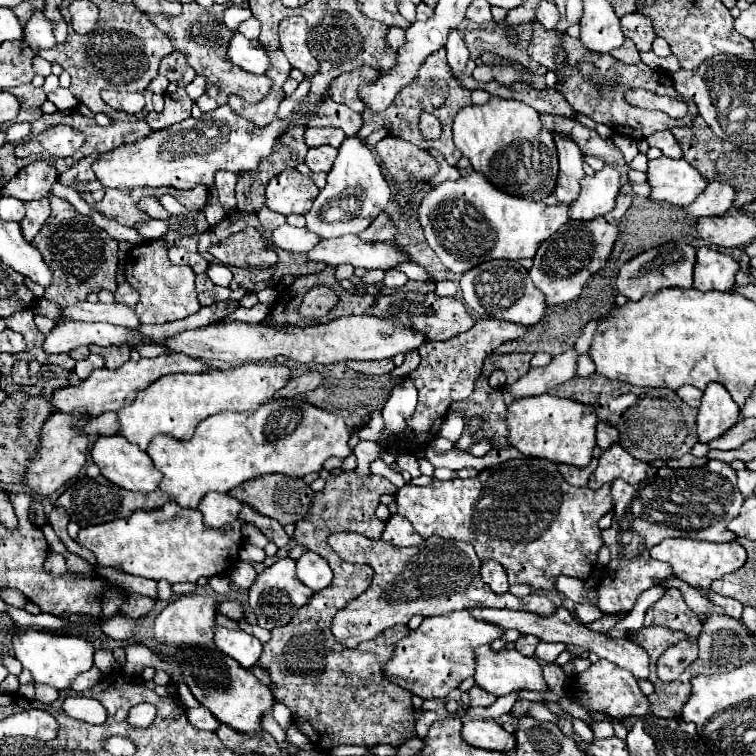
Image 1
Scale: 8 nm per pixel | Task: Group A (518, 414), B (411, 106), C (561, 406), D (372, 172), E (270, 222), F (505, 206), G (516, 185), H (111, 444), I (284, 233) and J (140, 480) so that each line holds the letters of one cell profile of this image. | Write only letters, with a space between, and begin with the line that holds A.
A C
B
D
E
F
G
H J
I

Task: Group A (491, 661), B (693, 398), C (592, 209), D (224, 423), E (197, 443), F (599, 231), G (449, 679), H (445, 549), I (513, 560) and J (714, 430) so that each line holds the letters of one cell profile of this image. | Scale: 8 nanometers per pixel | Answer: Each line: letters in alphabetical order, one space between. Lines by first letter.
A
B
C
D E
F
G
H
I
J

